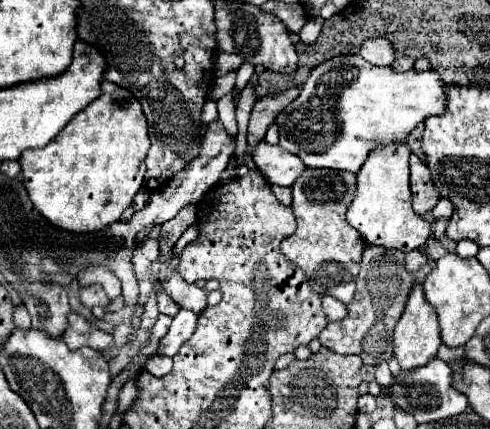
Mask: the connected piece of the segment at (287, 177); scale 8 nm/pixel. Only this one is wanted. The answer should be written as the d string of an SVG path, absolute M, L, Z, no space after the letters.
M265 142L253 150L253 160L261 174L277 186L291 186L305 170L299 156L283 150L281 146L269 146Z

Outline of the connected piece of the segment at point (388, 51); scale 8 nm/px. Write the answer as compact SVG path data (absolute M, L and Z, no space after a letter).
M373 38L373 40L367 40L363 42L363 48L361 48L361 56L371 62L371 64L377 64L377 66L391 66L393 64L393 46L383 40L383 38Z

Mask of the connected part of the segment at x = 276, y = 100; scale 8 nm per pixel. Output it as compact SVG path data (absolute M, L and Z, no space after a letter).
M299 88L293 90L285 90L281 94L269 94L263 100L259 100L253 106L251 112L251 120L249 120L249 130L247 130L247 144L249 150L253 150L253 146L257 146L257 142L263 140L267 128L275 122L275 116L291 102L295 100L299 94Z

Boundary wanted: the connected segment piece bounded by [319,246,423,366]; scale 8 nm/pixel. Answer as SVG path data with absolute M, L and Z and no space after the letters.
M369 246L363 252L361 270L357 276L357 292L351 304L347 304L347 316L339 322L327 324L327 328L319 334L321 346L337 352L337 354L359 354L365 364L379 364L393 356L391 336L393 328L399 322L407 296L415 284L421 284L421 272L409 272L405 268L405 256L401 250L385 250L383 246Z

